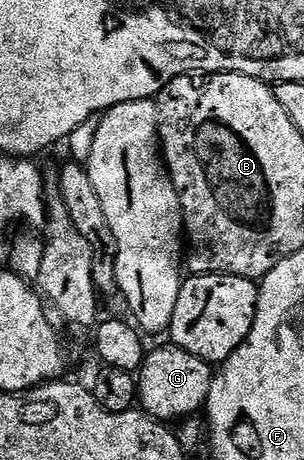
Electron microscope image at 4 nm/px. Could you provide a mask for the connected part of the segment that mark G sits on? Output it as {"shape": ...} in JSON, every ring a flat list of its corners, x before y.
{"shape":[[165,344,159,350,151,349,142,362,141,370,137,371,138,402,141,409,151,418,157,418,167,424,173,423,173,418,185,420,197,415,203,409,208,400,208,392,214,383,215,371,211,363,206,362,200,356,192,356,192,352,184,352,184,348,173,344]]}

